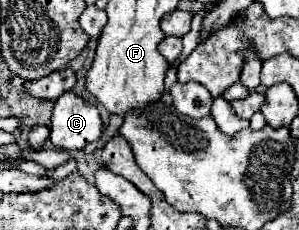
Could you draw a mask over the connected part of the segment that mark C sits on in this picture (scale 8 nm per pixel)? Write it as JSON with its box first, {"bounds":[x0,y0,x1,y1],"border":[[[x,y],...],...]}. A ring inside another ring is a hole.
{"bounds":[50,92,102,150],"border":[[[74,92],[62,94],[52,110],[52,128],[50,128],[50,140],[54,146],[64,150],[82,150],[84,146],[96,142],[102,136],[102,120],[94,104],[88,104],[86,100],[78,98]]]}

